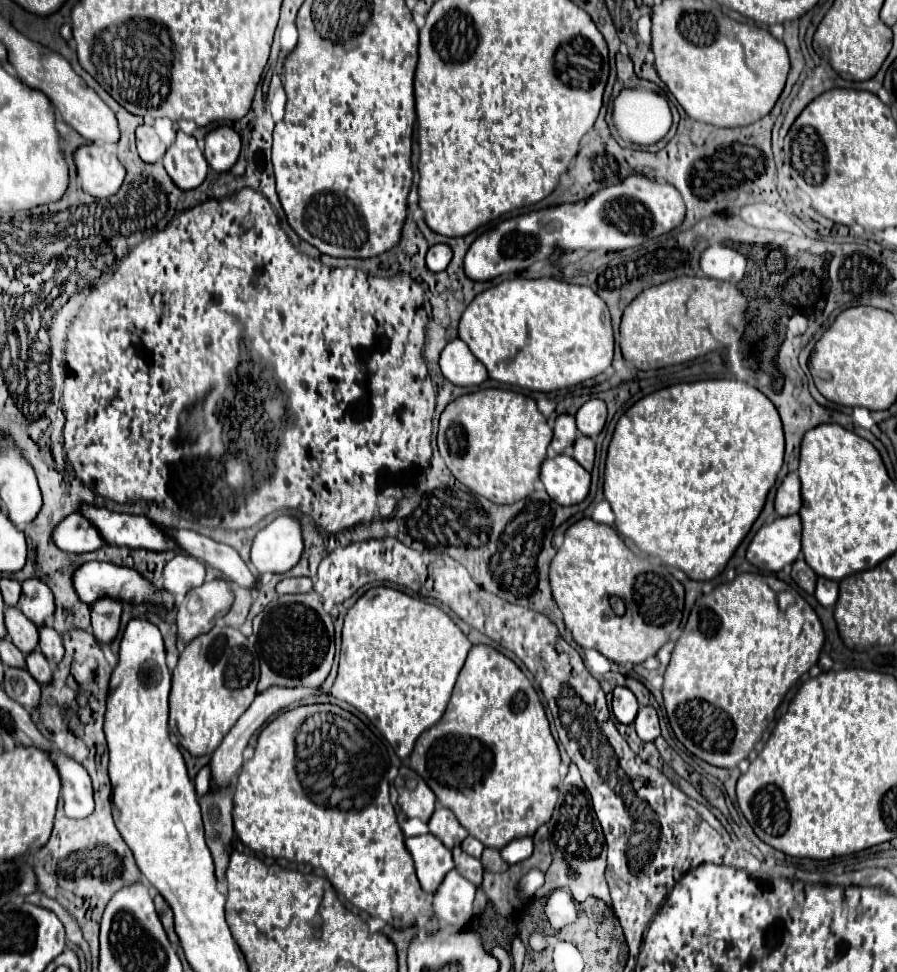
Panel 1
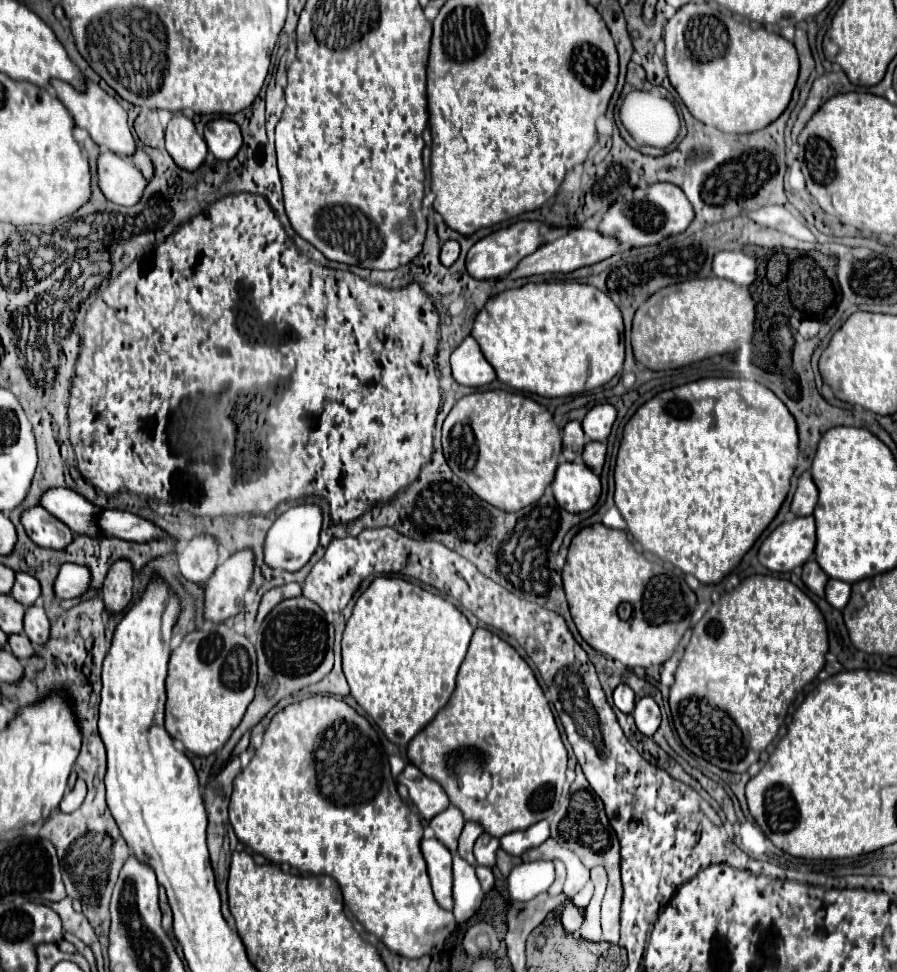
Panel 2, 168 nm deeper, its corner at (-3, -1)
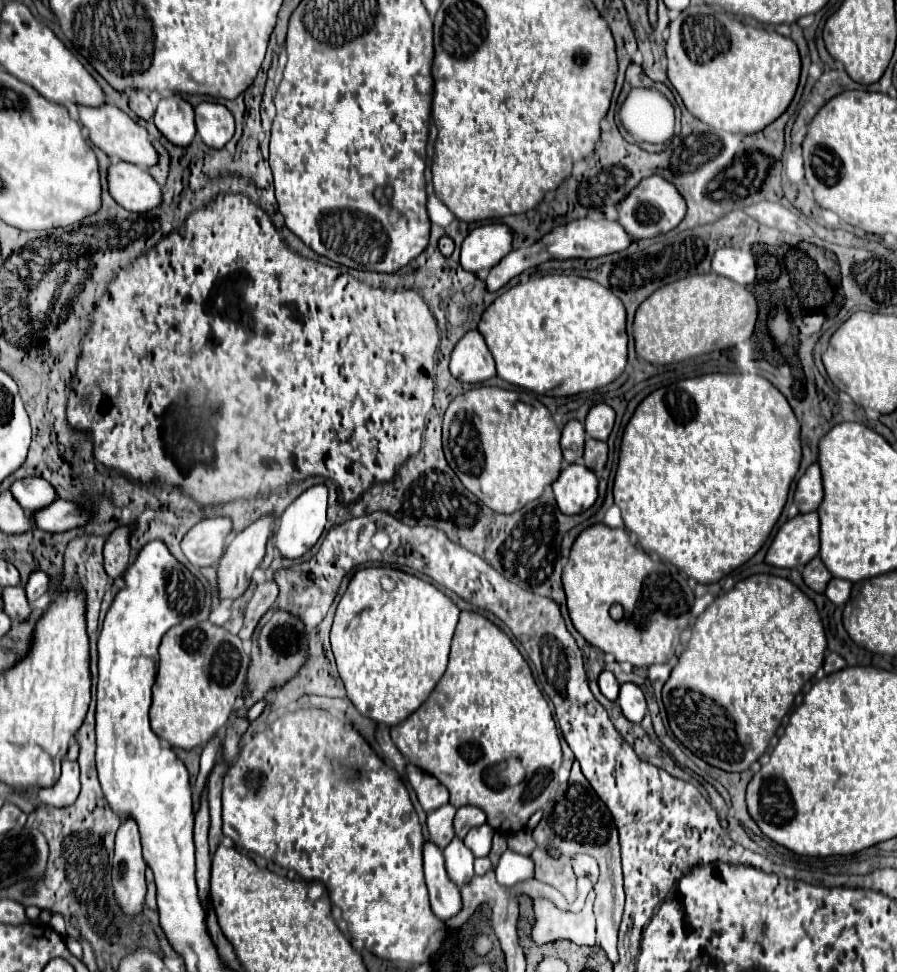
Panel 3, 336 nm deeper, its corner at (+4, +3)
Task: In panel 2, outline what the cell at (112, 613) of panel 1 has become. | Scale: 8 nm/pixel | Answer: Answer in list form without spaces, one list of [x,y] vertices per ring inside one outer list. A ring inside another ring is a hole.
[[[116,560],[104,580],[102,596],[108,612],[120,612],[132,600],[132,582],[134,582],[134,568],[130,560]]]

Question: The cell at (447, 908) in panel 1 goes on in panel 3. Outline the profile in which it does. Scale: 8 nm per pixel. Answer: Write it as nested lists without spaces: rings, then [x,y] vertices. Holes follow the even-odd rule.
[[[453,838],[453,842],[443,850],[445,854],[445,868],[453,884],[459,888],[469,884],[473,880],[473,854],[469,848],[463,844],[463,840]]]

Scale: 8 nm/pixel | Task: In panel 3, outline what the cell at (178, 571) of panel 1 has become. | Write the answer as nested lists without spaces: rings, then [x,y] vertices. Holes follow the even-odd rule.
[[[205,518],[185,534],[185,538],[181,540],[181,550],[185,558],[197,568],[215,566],[223,556],[229,534],[229,518]]]

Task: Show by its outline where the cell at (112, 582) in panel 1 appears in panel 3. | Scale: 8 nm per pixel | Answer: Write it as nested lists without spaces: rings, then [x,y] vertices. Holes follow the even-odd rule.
[[[33,572],[31,578],[29,578],[29,584],[27,584],[27,588],[25,588],[29,602],[33,602],[33,600],[37,600],[39,596],[43,596],[43,594],[47,592],[49,584],[51,584],[51,576],[49,576],[49,574],[45,574],[45,572]]]

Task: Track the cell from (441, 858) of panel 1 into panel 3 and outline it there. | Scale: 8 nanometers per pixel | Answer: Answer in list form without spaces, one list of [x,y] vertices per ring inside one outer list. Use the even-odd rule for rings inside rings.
[[[429,840],[423,846],[423,860],[425,860],[425,880],[429,888],[431,908],[441,920],[449,920],[461,910],[459,888],[449,880],[445,872],[443,852]]]

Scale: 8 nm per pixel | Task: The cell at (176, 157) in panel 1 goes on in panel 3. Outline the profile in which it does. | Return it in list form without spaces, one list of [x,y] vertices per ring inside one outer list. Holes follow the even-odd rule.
[[[169,96],[159,102],[155,112],[155,126],[171,144],[179,148],[189,146],[197,134],[193,108],[179,96]]]

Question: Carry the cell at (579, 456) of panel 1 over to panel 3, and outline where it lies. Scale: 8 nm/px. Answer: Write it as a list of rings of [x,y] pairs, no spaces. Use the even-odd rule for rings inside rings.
[[[587,438],[583,460],[585,460],[585,466],[587,466],[589,470],[593,470],[595,474],[601,474],[601,470],[603,470],[605,464],[607,464],[607,444],[601,442],[601,440]]]

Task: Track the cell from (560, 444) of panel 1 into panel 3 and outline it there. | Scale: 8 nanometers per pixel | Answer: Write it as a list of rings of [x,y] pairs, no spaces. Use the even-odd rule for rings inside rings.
[[[569,420],[561,434],[561,450],[567,464],[581,462],[583,458],[583,444],[585,444],[585,428],[577,420]]]

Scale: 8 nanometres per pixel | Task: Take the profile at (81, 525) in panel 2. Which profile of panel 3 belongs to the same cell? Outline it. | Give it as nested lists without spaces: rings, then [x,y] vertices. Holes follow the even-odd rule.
[[[23,478],[11,486],[13,496],[23,506],[25,512],[37,512],[57,498],[57,490],[43,478]]]

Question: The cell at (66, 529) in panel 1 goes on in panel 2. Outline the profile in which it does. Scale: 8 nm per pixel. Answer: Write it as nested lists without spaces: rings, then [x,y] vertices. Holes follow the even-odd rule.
[[[32,506],[24,510],[20,516],[20,522],[26,530],[26,536],[42,548],[60,550],[72,540],[70,528],[66,524],[60,524],[60,520],[44,512],[44,508],[40,506]]]

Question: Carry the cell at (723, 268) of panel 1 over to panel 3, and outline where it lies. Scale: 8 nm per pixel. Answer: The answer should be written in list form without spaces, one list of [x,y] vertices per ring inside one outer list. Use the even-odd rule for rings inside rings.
[[[719,248],[713,256],[713,270],[743,286],[755,280],[755,260],[749,250]]]

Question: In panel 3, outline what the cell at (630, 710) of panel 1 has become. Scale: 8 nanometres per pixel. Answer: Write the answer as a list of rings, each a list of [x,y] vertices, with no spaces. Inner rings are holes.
[[[601,672],[601,676],[599,676],[599,688],[601,688],[601,694],[607,698],[607,700],[611,700],[611,702],[615,702],[617,700],[617,692],[619,692],[619,682],[617,682],[617,678],[611,674],[611,672]]]

